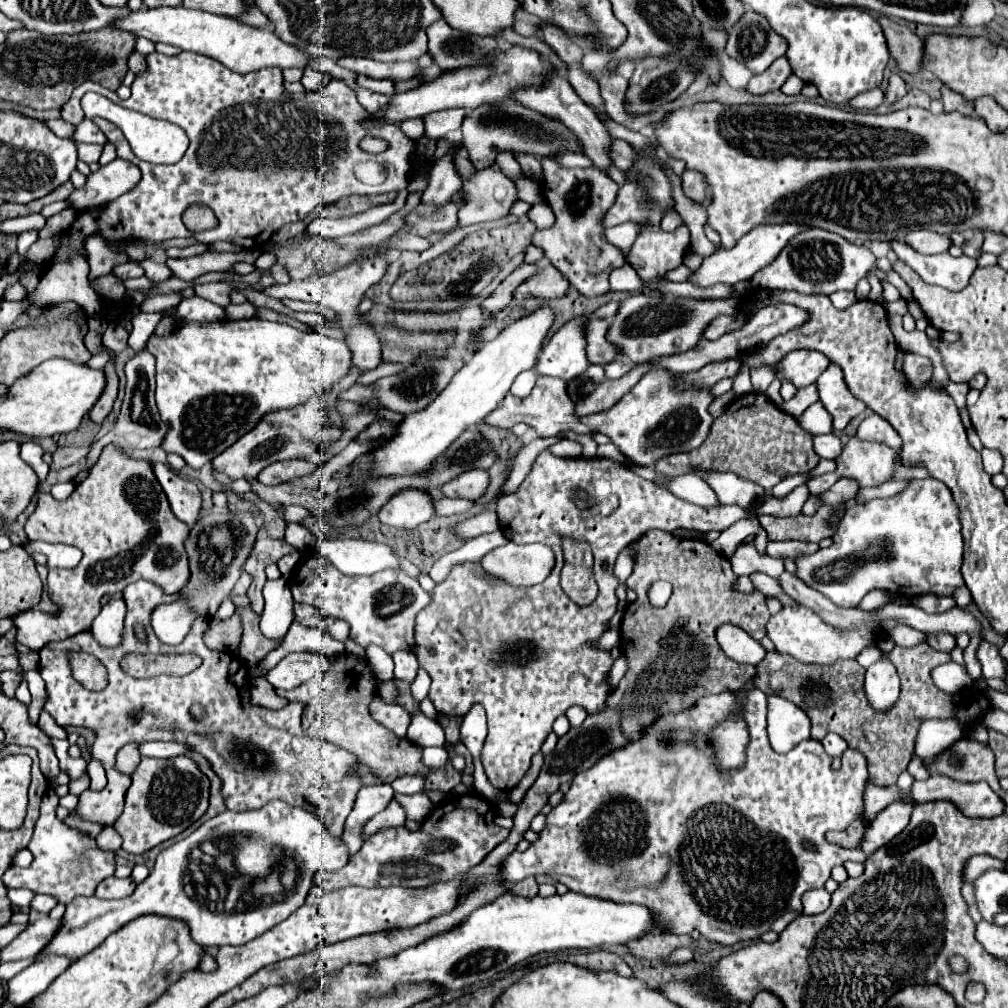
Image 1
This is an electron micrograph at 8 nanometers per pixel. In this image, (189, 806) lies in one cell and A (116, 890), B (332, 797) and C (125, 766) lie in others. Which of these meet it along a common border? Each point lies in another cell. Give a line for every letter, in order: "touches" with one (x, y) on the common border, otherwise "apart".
A: apart
B: touches (124, 800)
C: touches (136, 766)

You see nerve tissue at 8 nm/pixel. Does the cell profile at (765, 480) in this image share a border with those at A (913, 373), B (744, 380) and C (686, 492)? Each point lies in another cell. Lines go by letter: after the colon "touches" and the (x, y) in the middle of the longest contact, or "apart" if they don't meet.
A: apart
B: touches (745, 394)
C: touches (677, 475)

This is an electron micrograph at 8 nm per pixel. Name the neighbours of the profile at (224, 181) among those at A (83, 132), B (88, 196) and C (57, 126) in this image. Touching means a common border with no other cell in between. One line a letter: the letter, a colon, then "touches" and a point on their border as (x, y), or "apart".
A: touches (100, 129)
B: touches (124, 192)
C: touches (68, 122)

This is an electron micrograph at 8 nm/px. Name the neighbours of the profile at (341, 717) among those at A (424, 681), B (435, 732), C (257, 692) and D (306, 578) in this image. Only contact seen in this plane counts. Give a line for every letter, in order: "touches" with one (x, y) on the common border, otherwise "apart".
A: apart
B: touches (414, 742)
C: touches (281, 695)
D: touches (371, 669)

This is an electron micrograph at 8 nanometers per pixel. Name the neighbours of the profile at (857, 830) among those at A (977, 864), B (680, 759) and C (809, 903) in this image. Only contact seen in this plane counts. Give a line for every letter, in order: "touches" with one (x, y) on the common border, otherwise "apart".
A: apart
B: touches (841, 830)
C: apart

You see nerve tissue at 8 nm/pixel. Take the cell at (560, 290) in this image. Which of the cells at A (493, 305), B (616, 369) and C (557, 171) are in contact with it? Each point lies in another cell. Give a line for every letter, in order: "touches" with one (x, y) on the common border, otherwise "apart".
A: touches (524, 281)
B: apart
C: touches (558, 270)

